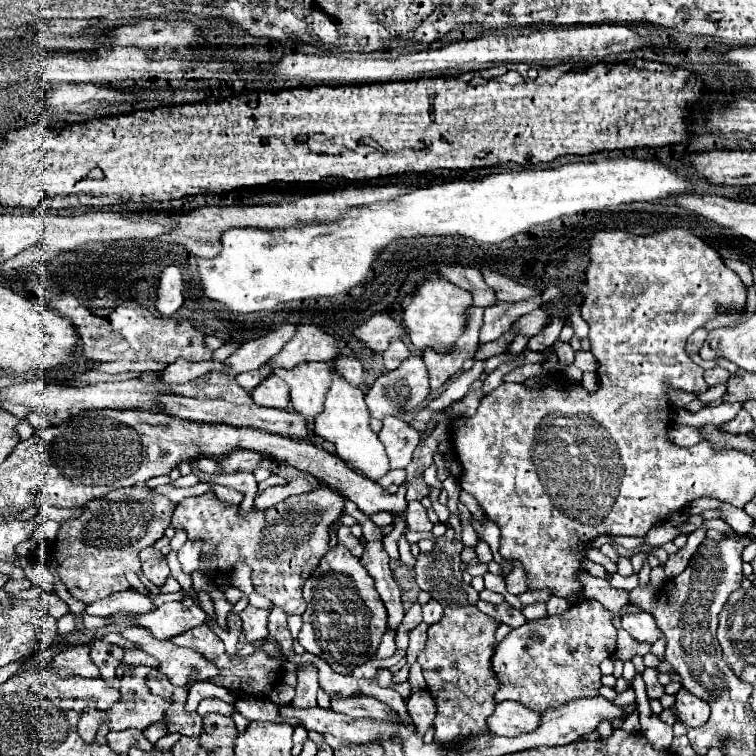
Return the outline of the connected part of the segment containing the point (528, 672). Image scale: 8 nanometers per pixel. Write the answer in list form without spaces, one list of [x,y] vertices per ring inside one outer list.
[[[585,599],[581,603],[571,605],[561,615],[547,615],[541,619],[525,621],[521,627],[513,629],[495,649],[493,655],[493,671],[501,681],[501,689],[495,693],[497,701],[519,701],[533,711],[547,711],[561,707],[571,699],[595,697],[601,689],[601,671],[599,663],[613,655],[617,645],[617,629],[611,623],[613,615],[595,599]]]

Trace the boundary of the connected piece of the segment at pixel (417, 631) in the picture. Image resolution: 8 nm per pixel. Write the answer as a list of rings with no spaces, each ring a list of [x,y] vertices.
[[[419,623],[415,629],[409,631],[409,649],[407,649],[407,663],[409,665],[417,659],[419,651],[423,649],[423,643],[427,641],[427,627],[429,627],[427,623]]]

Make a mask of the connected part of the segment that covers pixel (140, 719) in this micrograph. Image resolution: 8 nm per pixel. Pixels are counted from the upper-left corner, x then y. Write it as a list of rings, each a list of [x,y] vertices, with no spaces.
[[[135,665],[135,667],[129,667],[125,671],[125,675],[121,677],[119,681],[119,691],[121,691],[121,699],[109,709],[109,711],[93,711],[93,709],[85,709],[81,713],[81,719],[77,723],[77,733],[81,735],[83,741],[95,741],[95,733],[97,733],[97,727],[99,723],[107,723],[109,729],[115,729],[115,731],[123,731],[127,727],[135,727],[135,729],[147,729],[151,723],[155,721],[161,721],[165,717],[165,711],[173,705],[171,699],[163,699],[163,697],[157,697],[149,691],[147,687],[147,675],[153,671],[153,667],[147,667],[147,665]]]

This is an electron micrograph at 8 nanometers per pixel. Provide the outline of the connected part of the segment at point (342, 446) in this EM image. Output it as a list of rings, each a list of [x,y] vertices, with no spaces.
[[[335,369],[331,371],[331,387],[325,395],[325,407],[319,415],[315,415],[315,435],[335,443],[337,455],[351,463],[353,469],[361,469],[363,475],[371,481],[377,481],[389,471],[389,459],[385,453],[383,443],[379,441],[377,433],[369,429],[369,409],[365,405],[365,395],[359,387],[347,383]]]

